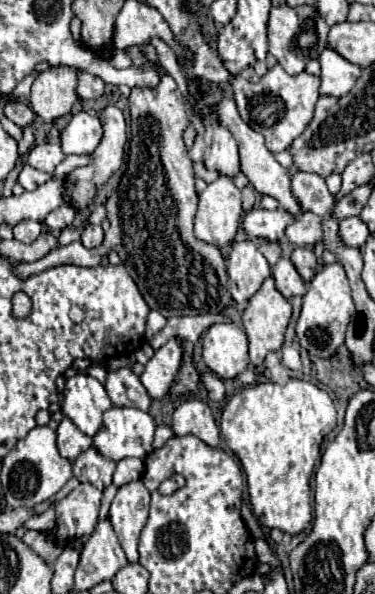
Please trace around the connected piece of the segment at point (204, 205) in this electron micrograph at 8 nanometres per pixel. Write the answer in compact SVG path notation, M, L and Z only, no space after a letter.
M218 176L200 192L194 234L220 248L228 246L242 222L240 190L228 176Z

